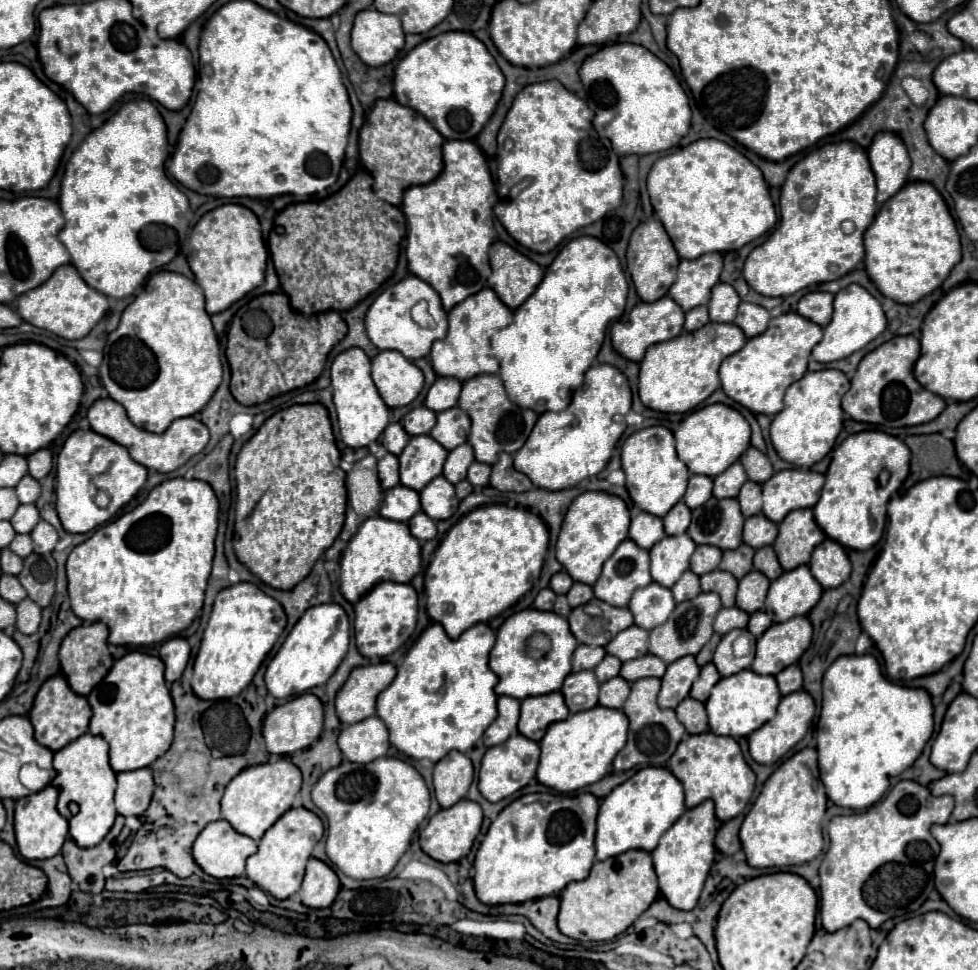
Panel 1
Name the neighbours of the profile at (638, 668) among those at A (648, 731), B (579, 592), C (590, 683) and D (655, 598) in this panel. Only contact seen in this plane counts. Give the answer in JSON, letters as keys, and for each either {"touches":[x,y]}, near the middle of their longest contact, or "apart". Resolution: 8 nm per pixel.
{"A":{"touches":[646,677]},"B":"apart","C":"apart","D":"apart"}

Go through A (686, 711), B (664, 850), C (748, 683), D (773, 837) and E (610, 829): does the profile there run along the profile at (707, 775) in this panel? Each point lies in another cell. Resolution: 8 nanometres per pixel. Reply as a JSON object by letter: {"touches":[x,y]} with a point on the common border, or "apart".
{"A":{"touches":[696,733]},"B":{"touches":[713,808]},"C":{"touches":[722,735]},"D":{"touches":[750,804]},"E":{"touches":[681,785]}}

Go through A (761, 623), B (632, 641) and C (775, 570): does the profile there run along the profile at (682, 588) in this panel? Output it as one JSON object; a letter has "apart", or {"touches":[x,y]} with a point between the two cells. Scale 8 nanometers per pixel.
{"A":"apart","B":"apart","C":"apart"}

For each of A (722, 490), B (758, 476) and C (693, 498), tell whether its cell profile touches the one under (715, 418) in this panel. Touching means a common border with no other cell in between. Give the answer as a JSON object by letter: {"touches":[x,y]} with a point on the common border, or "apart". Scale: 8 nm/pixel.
{"A":{"touches":[725,469]},"B":{"touches":[742,452]},"C":{"touches":[702,475]}}

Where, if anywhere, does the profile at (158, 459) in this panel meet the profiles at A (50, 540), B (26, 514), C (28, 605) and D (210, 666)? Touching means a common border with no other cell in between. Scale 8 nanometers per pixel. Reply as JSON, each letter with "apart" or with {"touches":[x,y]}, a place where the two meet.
{"A":"apart","B":"apart","C":"apart","D":"apart"}

